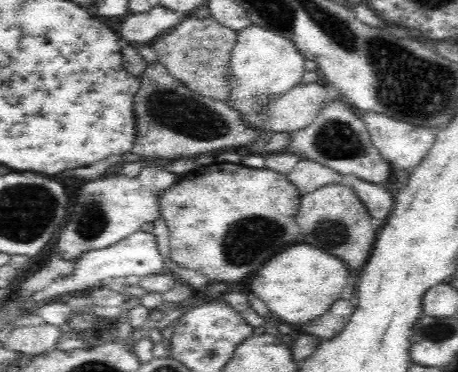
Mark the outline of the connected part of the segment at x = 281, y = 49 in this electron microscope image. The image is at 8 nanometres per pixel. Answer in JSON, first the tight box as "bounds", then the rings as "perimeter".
{"bounds":[228,24,306,130],"perimeter":[[[250,24],[237,32],[237,40],[230,56],[230,98],[228,105],[236,111],[240,111],[242,119],[248,125],[254,125],[264,130],[263,124],[267,119],[265,112],[261,110],[263,104],[272,97],[287,93],[300,83],[304,74],[304,62],[306,58],[296,49],[292,40],[260,27],[258,24]]]}

